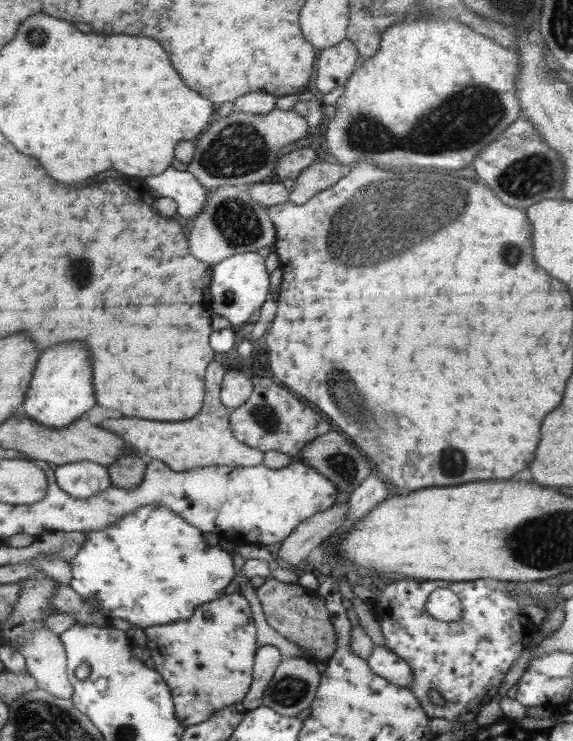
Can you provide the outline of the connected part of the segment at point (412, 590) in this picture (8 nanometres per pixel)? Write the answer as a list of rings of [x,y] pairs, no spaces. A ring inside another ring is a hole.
[[[402,579],[390,582],[374,599],[374,616],[380,624],[386,648],[395,651],[410,665],[412,683],[408,690],[418,698],[424,714],[467,722],[475,720],[482,707],[498,695],[498,689],[510,666],[530,646],[539,629],[526,617],[524,608],[510,594],[496,590],[490,580],[448,582]],[[450,589],[458,595],[463,613],[459,620],[442,622],[425,611],[430,593]],[[436,690],[444,697],[444,706],[435,706],[428,692]]]

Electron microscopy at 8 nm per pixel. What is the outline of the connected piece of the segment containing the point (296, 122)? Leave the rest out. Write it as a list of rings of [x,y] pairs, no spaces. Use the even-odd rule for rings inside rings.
[[[275,108],[268,114],[250,114],[234,110],[230,115],[211,122],[195,139],[195,153],[187,171],[208,191],[221,186],[249,187],[265,182],[274,174],[278,152],[287,144],[311,132],[306,119],[294,108]]]

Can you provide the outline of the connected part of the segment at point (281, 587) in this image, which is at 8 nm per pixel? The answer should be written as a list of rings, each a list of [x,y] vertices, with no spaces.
[[[269,576],[256,589],[268,624],[284,638],[297,644],[313,662],[327,662],[336,648],[336,631],[325,600],[317,593],[306,590],[300,584],[284,583]]]

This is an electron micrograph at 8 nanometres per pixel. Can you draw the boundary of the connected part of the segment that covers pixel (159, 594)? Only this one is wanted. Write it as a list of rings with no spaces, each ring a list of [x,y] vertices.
[[[148,505],[137,508],[130,514],[125,514],[119,518],[118,522],[115,522],[112,526],[104,530],[92,530],[85,531],[87,539],[83,544],[83,547],[77,552],[77,555],[72,559],[72,580],[70,586],[86,601],[93,603],[95,607],[101,608],[101,613],[109,620],[111,618],[122,618],[127,620],[130,624],[134,624],[141,629],[146,627],[152,627],[156,625],[164,625],[172,622],[178,622],[186,620],[193,615],[195,608],[198,605],[204,604],[220,598],[224,595],[224,589],[235,578],[236,570],[233,565],[233,558],[231,554],[224,550],[219,544],[216,546],[210,546],[206,543],[202,531],[192,526],[189,522],[186,522],[181,516],[174,514],[172,510],[160,505]]]

